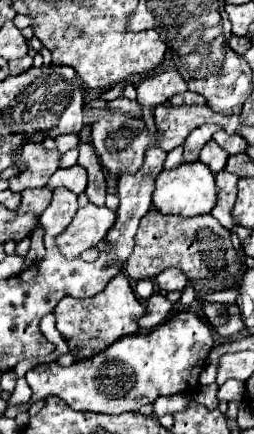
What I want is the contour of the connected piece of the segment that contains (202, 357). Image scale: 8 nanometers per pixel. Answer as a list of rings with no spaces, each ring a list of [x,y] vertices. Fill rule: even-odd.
[[[179,313],[149,333],[137,333],[113,343],[105,353],[91,359],[61,367],[55,361],[37,365],[27,371],[27,383],[33,391],[31,403],[61,397],[75,411],[95,411],[119,415],[137,411],[145,403],[153,403],[161,395],[193,391],[199,385],[199,373],[207,365],[213,335],[207,323],[195,313]]]

